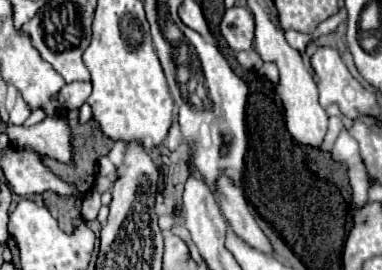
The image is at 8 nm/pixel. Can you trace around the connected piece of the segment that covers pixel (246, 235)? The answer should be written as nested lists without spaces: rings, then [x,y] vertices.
[[[219,178],[219,204],[221,204],[221,214],[227,218],[229,226],[239,238],[243,238],[249,246],[265,254],[273,254],[273,246],[269,238],[265,238],[263,230],[257,226],[255,218],[249,214],[243,190],[231,186],[227,178]]]

